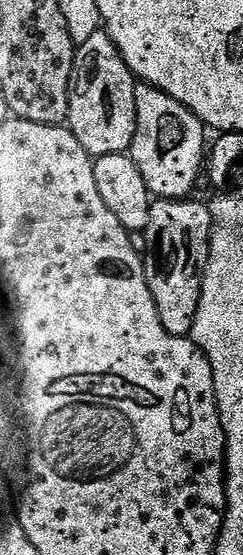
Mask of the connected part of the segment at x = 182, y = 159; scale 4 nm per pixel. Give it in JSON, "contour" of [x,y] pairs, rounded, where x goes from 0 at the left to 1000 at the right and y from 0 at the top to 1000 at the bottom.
{"contour":[[[572,148],[560,155],[560,247],[543,254],[543,261],[531,268],[531,283],[556,297],[576,305],[576,312],[593,319],[593,333],[609,333],[621,353],[658,359],[757,359],[802,350],[802,337],[811,333],[811,323],[840,314],[840,295],[856,286],[856,250],[848,258],[848,241],[856,241],[856,231],[848,223],[823,220],[790,202],[753,186],[724,182],[724,175],[708,175],[691,168],[675,168],[658,160],[642,160],[617,150]]]}

